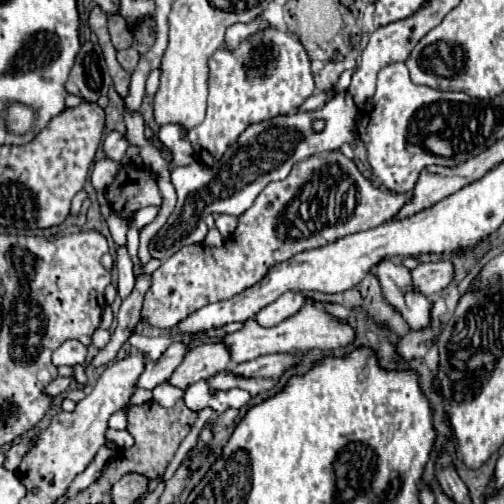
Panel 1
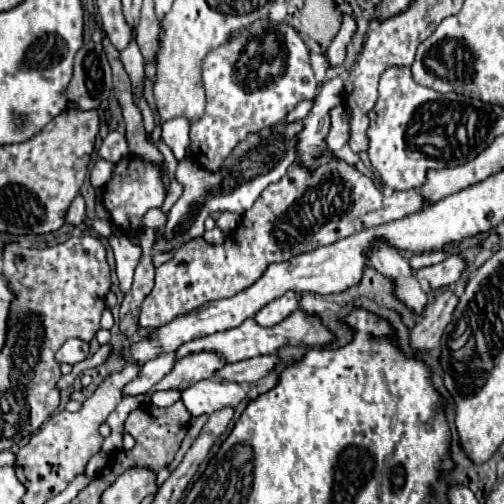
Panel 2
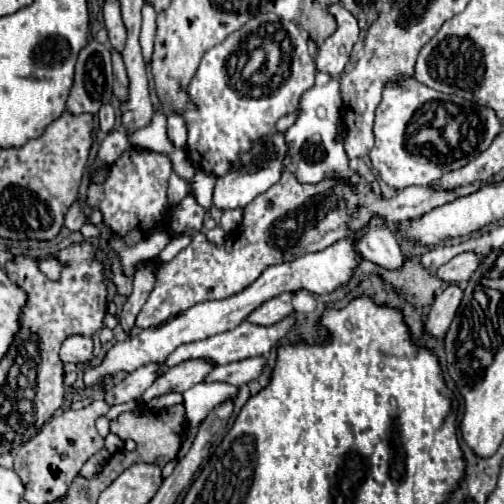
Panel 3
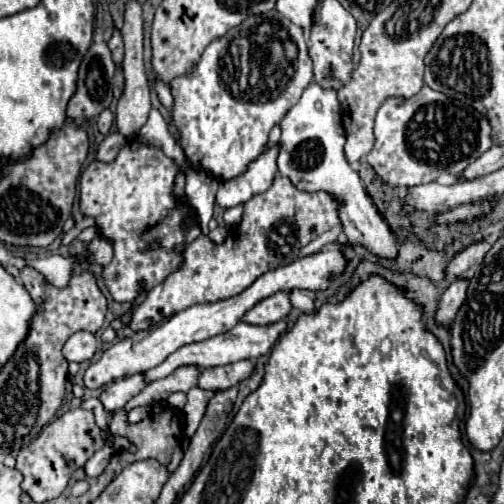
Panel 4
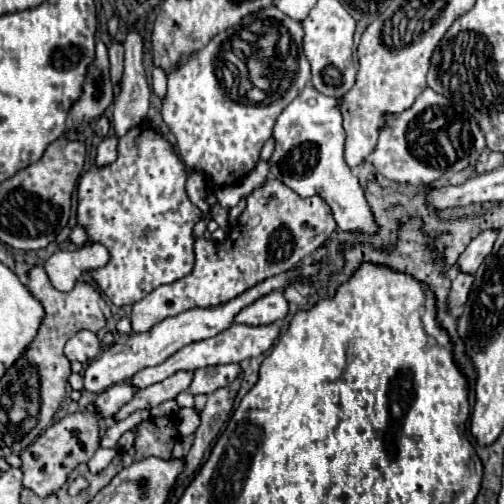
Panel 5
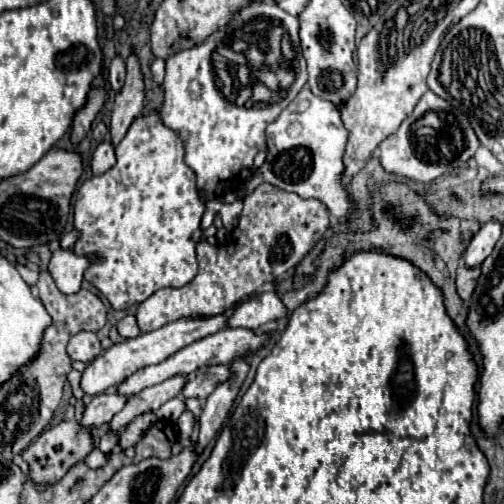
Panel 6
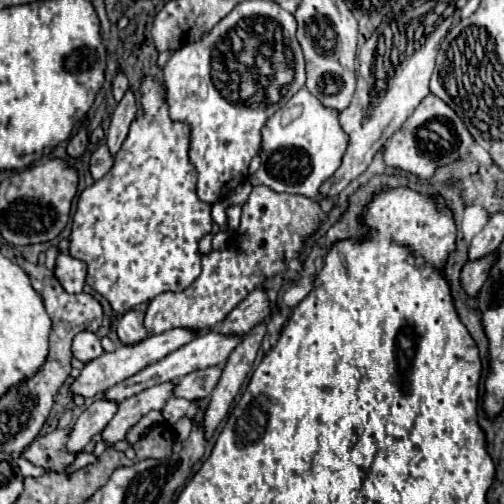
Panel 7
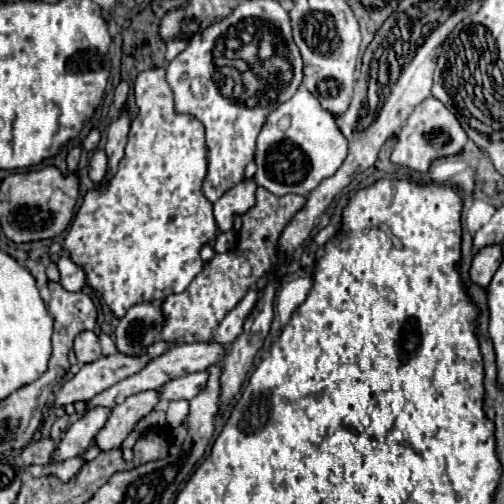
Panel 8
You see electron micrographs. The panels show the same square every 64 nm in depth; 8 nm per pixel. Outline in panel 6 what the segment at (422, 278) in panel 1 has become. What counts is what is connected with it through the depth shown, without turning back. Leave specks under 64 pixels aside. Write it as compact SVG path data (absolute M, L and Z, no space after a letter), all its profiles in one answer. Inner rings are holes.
M498 220L486 222L478 234L472 238L472 242L466 248L464 254L464 264L466 266L480 266L494 250L498 238L502 236L502 224Z

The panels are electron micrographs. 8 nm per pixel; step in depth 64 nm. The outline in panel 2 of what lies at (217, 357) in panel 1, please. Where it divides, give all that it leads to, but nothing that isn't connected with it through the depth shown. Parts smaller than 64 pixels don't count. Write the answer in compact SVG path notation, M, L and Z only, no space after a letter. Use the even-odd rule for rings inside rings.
M198 352L198 354L186 356L186 358L178 360L174 364L172 372L168 376L164 376L164 380L160 380L148 394L154 394L158 390L180 390L182 392L200 380L212 378L214 372L220 370L222 366L224 366L224 362L214 352Z

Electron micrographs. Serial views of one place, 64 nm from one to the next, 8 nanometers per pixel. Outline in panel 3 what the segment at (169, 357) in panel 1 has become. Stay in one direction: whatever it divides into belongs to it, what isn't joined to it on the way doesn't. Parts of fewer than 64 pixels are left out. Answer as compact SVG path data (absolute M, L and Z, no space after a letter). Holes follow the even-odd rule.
M148 364L148 366L138 368L132 374L126 374L118 384L114 384L106 390L104 400L108 400L108 406L136 400L158 378L156 370L158 370L158 364Z

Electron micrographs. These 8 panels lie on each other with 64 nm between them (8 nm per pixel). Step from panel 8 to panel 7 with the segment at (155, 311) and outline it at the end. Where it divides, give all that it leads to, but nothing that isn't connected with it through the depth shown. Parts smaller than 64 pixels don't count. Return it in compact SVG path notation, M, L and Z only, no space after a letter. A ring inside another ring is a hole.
M130 310L118 322L118 340L122 344L138 344L150 336L148 328L144 328L144 310Z

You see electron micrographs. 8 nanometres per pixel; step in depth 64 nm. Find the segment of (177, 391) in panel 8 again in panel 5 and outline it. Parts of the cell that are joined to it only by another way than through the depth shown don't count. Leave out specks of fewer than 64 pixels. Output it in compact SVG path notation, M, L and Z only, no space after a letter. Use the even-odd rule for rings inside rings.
M226 364L226 366L216 366L216 368L200 368L194 372L194 380L188 388L192 396L198 394L212 394L214 390L228 386L230 382L240 376L242 366L240 364Z

